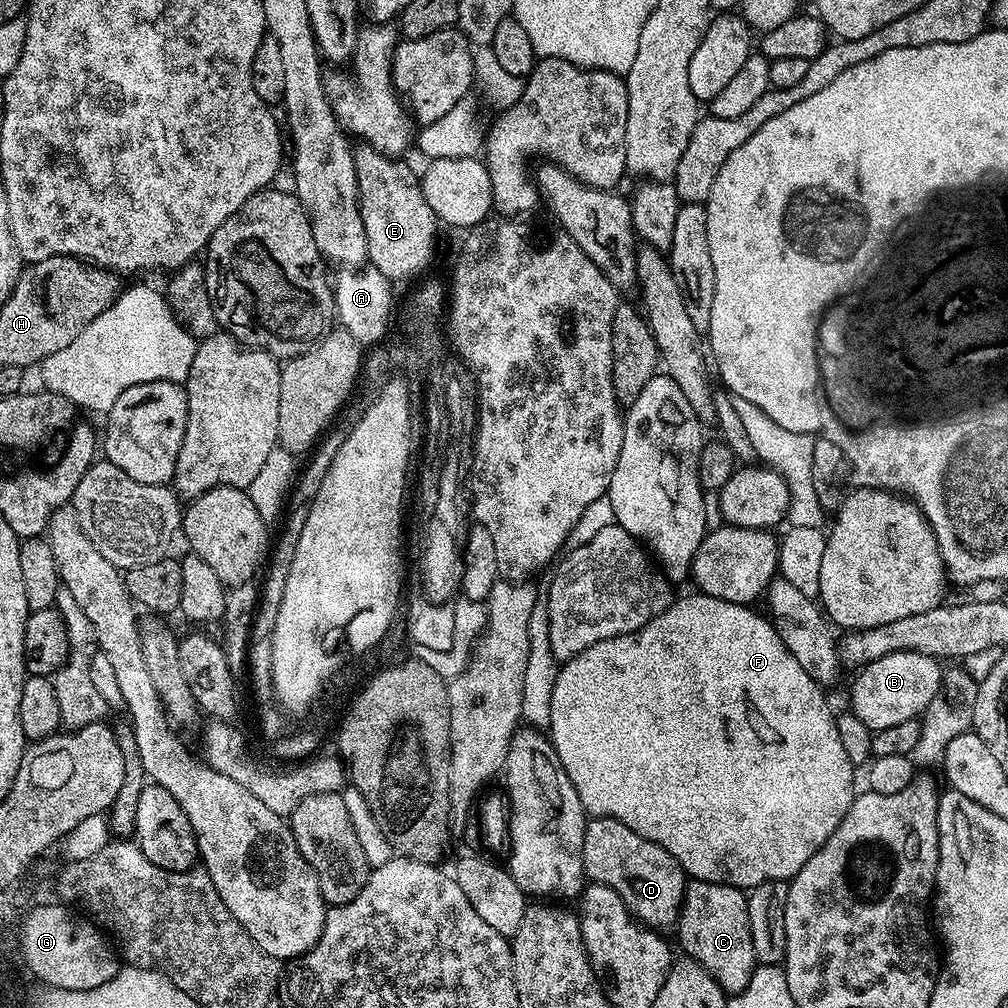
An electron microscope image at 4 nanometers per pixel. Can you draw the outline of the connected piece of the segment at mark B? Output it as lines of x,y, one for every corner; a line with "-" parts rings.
895,652
886,654
877,660
869,660
867,664
859,669
856,681
852,684
852,704
850,711
866,726
871,728
873,733
886,730
886,726
898,726
898,722
906,722
922,717
926,708
930,705
935,696
942,692
942,667
941,661
934,656
918,654
917,652

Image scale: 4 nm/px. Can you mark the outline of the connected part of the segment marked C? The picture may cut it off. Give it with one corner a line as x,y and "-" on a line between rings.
689,879
684,890
684,902
680,905
679,928
683,955
700,963
724,993
735,994
750,986
758,961
754,954
754,938
750,938
748,898
741,889

